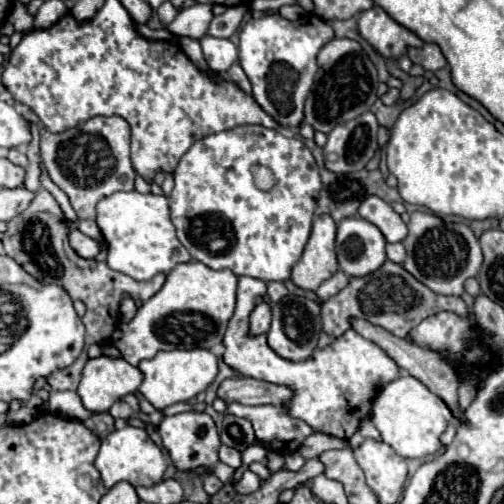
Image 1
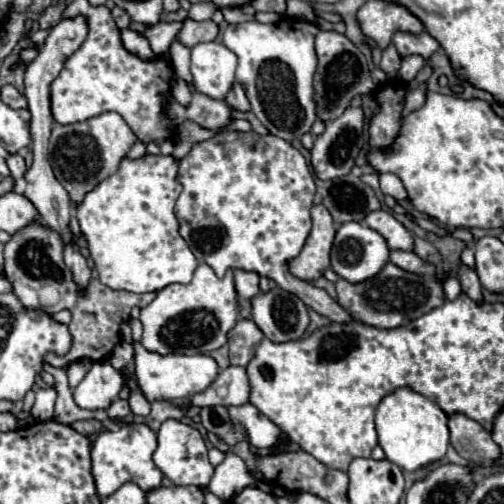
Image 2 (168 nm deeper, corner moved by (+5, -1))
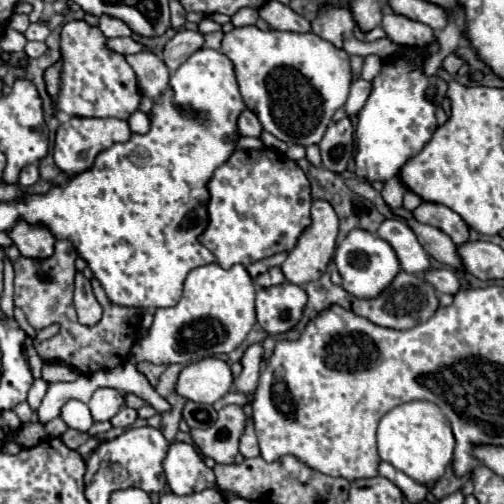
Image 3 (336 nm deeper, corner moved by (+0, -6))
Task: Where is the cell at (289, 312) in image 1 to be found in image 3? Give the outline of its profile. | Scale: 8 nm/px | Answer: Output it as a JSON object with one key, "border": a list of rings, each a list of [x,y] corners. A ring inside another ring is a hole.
{"border":[[[283,282],[271,288],[257,290],[257,322],[269,334],[291,330],[307,304],[307,294],[301,286]]]}

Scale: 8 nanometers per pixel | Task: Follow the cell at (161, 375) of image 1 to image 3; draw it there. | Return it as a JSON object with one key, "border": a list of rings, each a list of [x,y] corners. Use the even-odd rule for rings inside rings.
{"border":[[[203,358],[181,370],[177,392],[193,402],[215,404],[233,386],[233,372],[227,362],[219,358]]]}

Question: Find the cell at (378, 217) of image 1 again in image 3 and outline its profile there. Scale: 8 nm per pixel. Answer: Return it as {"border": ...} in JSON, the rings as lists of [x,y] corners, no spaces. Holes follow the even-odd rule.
{"border":[[[399,218],[385,220],[379,226],[377,236],[387,240],[393,246],[393,250],[397,252],[397,258],[401,262],[401,268],[405,272],[423,274],[423,272],[427,272],[431,268],[427,252],[423,250],[417,236],[413,234],[413,230],[403,220],[399,220]]]}

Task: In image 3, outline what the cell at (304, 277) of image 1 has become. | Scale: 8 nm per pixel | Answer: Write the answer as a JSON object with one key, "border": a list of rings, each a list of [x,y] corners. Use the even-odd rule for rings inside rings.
{"border":[[[313,200],[313,204],[311,204],[311,224],[303,230],[303,234],[299,236],[293,252],[289,252],[287,260],[281,264],[285,278],[293,284],[299,284],[299,286],[313,282],[313,280],[319,280],[321,274],[327,270],[329,260],[333,258],[337,232],[339,232],[339,220],[337,220],[331,204],[327,200]]]}

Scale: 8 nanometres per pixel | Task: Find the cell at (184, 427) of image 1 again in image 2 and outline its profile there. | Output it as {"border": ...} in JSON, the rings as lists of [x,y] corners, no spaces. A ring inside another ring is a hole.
{"border":[[[168,419],[160,425],[158,431],[158,447],[154,451],[156,467],[174,483],[174,485],[198,485],[206,493],[206,485],[214,473],[212,463],[208,461],[208,447],[200,431],[192,425],[186,425],[176,419]],[[194,475],[200,475],[192,479]]]}

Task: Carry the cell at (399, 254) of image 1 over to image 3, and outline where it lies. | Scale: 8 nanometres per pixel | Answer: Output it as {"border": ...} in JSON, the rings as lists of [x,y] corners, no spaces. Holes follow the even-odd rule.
{"border":[[[449,268],[429,270],[429,272],[423,274],[423,278],[425,278],[427,282],[431,282],[439,294],[455,294],[455,292],[459,292],[459,288],[461,288],[459,276],[457,276],[453,270],[449,270]]]}

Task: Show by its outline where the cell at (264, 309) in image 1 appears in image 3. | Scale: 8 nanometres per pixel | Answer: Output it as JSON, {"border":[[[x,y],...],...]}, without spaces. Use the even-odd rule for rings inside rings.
{"border":[[[253,344],[245,350],[245,356],[241,358],[243,362],[243,372],[235,378],[235,386],[231,388],[231,392],[215,404],[215,410],[219,410],[225,404],[235,404],[235,406],[247,406],[253,402],[255,396],[255,388],[259,382],[259,360],[261,360],[263,348],[261,344]]]}

